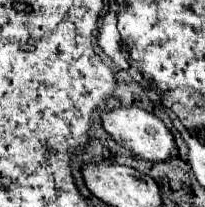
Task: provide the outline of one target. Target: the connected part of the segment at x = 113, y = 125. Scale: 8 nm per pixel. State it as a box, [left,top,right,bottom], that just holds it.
[101,107,175,163]

